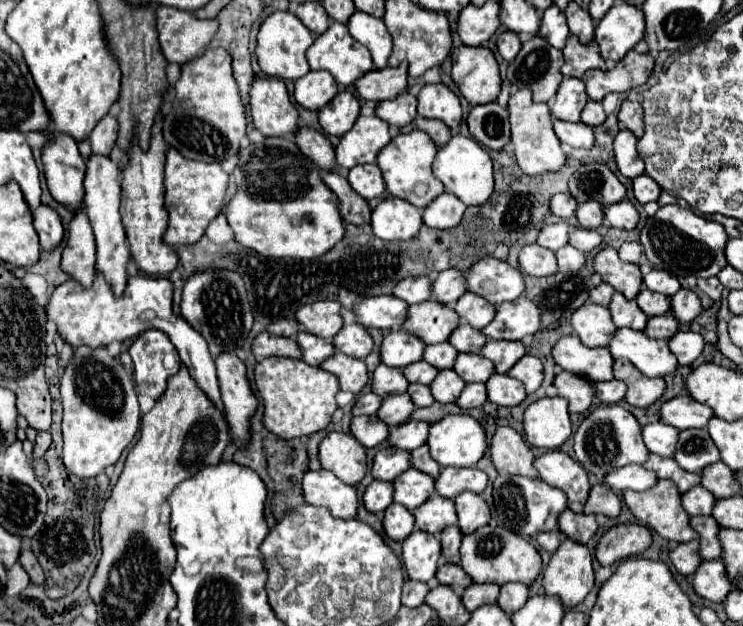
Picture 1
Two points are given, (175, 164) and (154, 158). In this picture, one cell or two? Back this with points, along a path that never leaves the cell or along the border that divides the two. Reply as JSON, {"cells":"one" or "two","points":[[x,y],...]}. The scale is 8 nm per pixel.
{"cells":"two","points":[[168,147],[165,159],[165,174],[163,181],[165,186],[165,205],[169,214],[166,233],[163,237],[164,242],[166,243]]}

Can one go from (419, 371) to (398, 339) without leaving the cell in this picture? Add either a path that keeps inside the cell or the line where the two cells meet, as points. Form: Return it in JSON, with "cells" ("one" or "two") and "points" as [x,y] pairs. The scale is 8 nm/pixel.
{"cells":"two","points":[[402,369],[406,366],[409,366],[410,364],[413,364],[414,362],[419,362],[420,360],[424,359]]}

